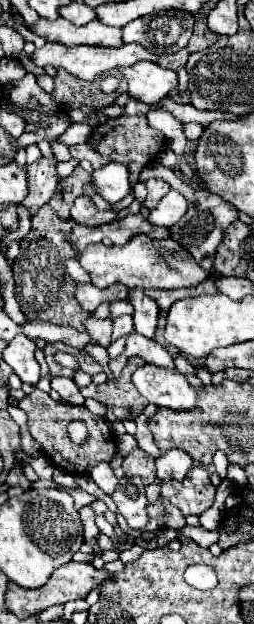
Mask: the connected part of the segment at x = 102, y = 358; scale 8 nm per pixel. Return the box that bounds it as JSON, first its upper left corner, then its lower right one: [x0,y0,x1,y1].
[87,346,113,380]

